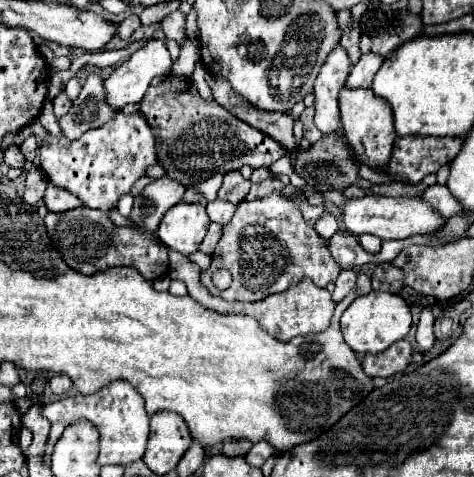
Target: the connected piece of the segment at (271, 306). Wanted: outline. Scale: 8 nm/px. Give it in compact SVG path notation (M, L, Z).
M158 237L155 238L155 241L168 251L170 278L182 280L188 286L188 294L194 300L198 300L202 306L206 306L210 310L216 310L216 312L222 312L222 314L250 314L250 316L254 316L258 320L258 324L270 336L274 336L280 342L288 342L294 336L306 336L306 334L324 332L328 328L330 320L332 320L332 312L334 312L336 302L332 300L332 296L330 296L330 292L326 288L318 288L308 278L304 278L300 284L288 288L282 294L272 294L272 296L266 296L264 300L258 300L258 302L228 302L228 300L220 298L220 296L212 296L208 290L204 290L204 284L200 284L200 268L198 268L198 264L190 262L188 256L184 256L184 254L165 246Z

